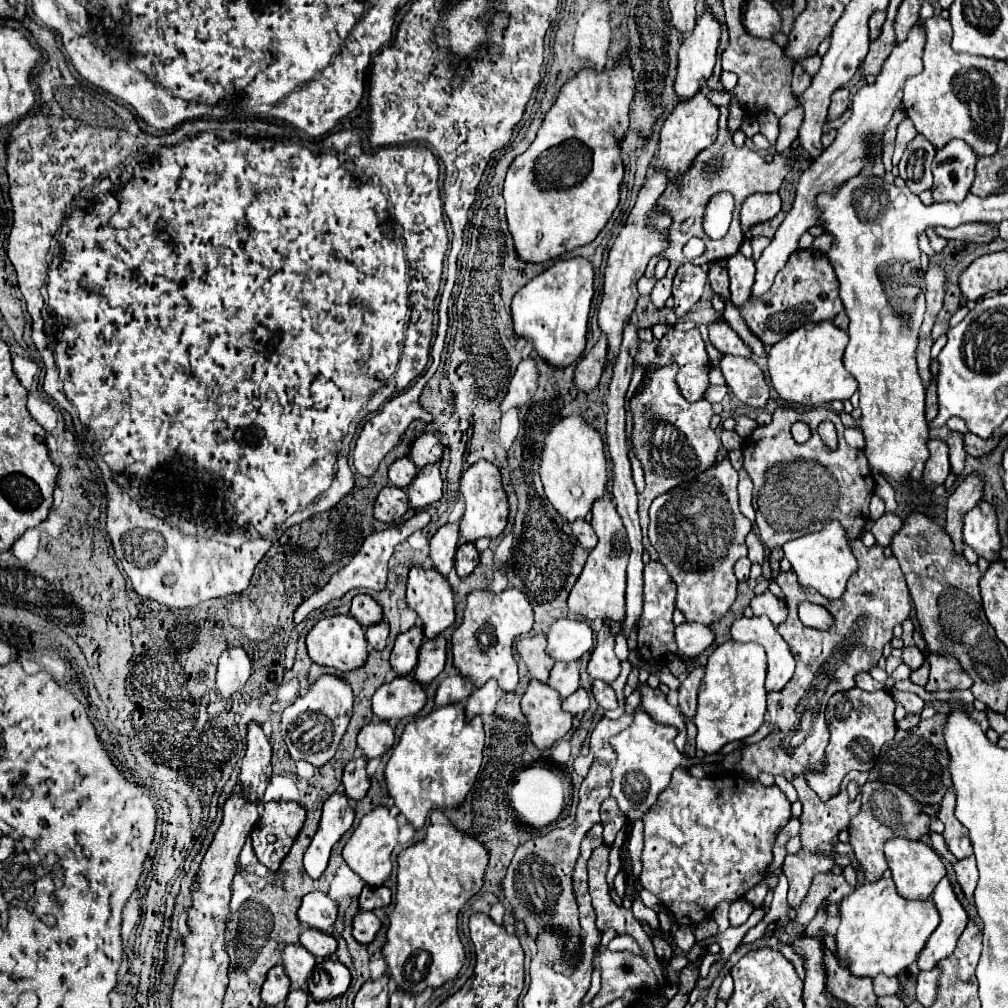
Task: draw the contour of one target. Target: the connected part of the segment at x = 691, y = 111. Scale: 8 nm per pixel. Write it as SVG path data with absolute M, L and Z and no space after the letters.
M698 92L692 100L682 100L674 108L674 112L668 116L668 120L664 122L664 126L660 130L658 152L654 156L654 166L660 172L666 172L666 178L668 178L670 184L680 186L682 178L688 172L688 168L692 166L694 158L716 140L718 114L720 114L718 108L712 106L712 102L702 92Z

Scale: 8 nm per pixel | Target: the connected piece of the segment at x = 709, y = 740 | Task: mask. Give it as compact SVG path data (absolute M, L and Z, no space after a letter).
M728 640L718 646L706 664L706 676L702 678L698 692L698 710L694 722L698 726L696 746L706 754L716 754L724 744L742 740L754 734L766 712L766 654L756 642Z

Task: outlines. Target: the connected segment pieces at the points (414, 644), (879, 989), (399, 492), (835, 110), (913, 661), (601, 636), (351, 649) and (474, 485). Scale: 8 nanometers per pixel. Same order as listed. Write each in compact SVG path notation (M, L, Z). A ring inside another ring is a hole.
M414 626L408 632L398 634L390 654L390 666L396 672L396 676L408 676L416 668L418 648L422 640L424 636L420 636L420 626Z
M876 976L874 978L874 994L876 996L894 996L900 988L898 978L888 978L888 976Z
M386 486L374 502L374 516L382 522L396 522L408 510L408 498L402 488Z
M846 88L836 90L836 94L832 94L832 104L830 104L830 112L828 112L828 120L836 120L840 118L848 108L850 108L850 92Z
M904 646L902 648L902 660L910 666L910 668L920 668L920 664L924 662L924 654L916 648L916 646Z
M606 624L596 634L596 648L588 660L588 674L590 678L600 678L608 684L620 674L620 660L614 654L614 636Z
M330 616L314 624L306 636L306 648L312 662L320 666L332 666L338 670L352 670L364 664L368 656L368 642L362 626L352 616Z
M478 460L460 476L460 494L464 496L464 516L460 520L460 536L466 542L474 542L478 538L496 538L502 534L508 522L508 502L502 488L500 472L494 464L486 460Z

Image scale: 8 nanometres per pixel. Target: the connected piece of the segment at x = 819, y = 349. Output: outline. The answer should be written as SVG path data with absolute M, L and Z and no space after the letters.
M828 320L806 324L800 330L794 330L788 338L776 342L768 352L768 374L778 396L786 402L812 408L830 404L832 400L848 400L858 384L842 364L846 344L848 334Z

